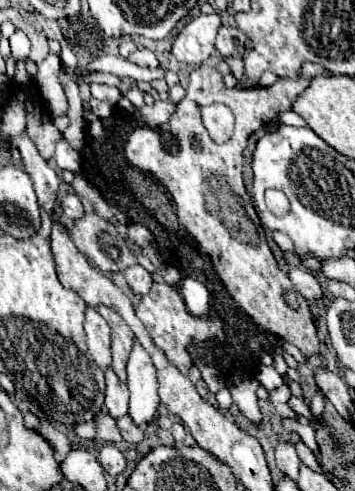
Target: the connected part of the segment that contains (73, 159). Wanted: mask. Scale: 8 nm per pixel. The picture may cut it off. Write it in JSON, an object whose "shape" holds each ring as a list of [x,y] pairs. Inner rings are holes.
{"shape":[[[61,139],[57,143],[57,149],[55,149],[55,161],[57,161],[57,167],[59,169],[67,169],[71,173],[77,173],[79,171],[79,151],[75,151],[65,139]]]}

